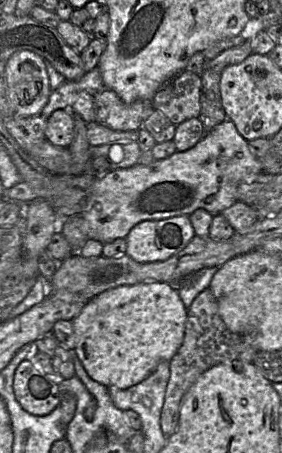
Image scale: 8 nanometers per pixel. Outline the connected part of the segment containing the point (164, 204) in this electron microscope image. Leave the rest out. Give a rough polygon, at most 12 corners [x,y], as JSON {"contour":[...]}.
{"contour":[[226,119],[186,151],[96,176],[88,239],[213,215],[261,160]]}

